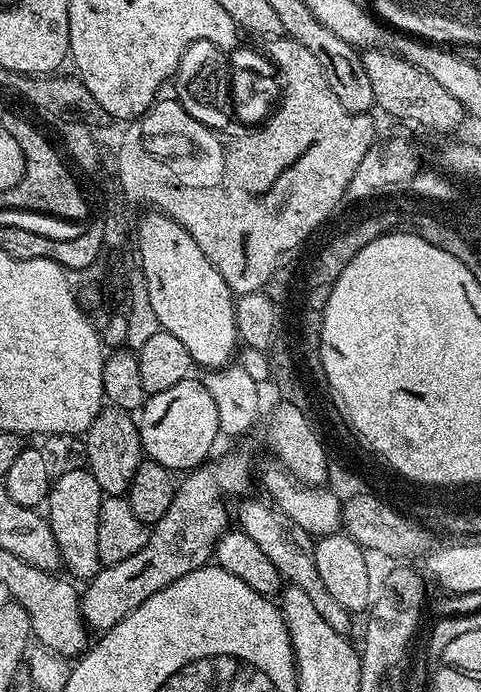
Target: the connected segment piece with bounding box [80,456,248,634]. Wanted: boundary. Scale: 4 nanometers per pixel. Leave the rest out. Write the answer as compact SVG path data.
M224 456L216 465L205 462L191 469L177 483L174 502L170 502L166 514L151 525L146 546L142 546L138 554L130 554L126 562L101 567L100 573L87 581L85 588L88 589L83 589L80 609L89 629L96 634L109 632L126 614L138 610L150 594L209 563L221 534L230 528L230 508L228 512L220 496L227 492L244 492L247 488L248 460L244 456Z

